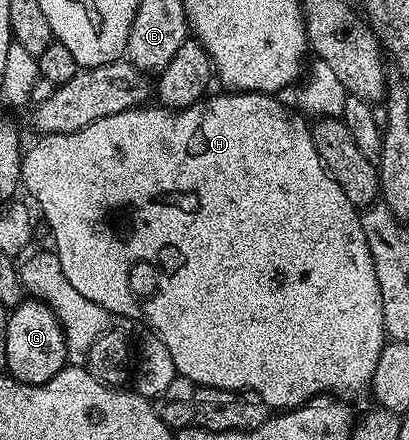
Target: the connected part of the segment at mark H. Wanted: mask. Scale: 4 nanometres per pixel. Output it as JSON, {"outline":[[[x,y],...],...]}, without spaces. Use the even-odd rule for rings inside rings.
{"outline":[[[222,91],[219,97],[213,95],[207,96],[198,102],[197,105],[187,109],[179,109],[177,112],[167,111],[165,108],[146,109],[150,107],[135,107],[127,109],[125,113],[117,113],[111,117],[100,119],[88,127],[84,127],[75,133],[47,133],[39,136],[38,142],[34,146],[27,148],[22,154],[22,185],[27,189],[36,200],[42,204],[42,213],[46,216],[46,225],[50,228],[50,233],[54,236],[53,248],[58,254],[62,270],[68,275],[68,281],[86,299],[101,303],[106,310],[114,311],[118,301],[125,297],[130,297],[134,293],[134,285],[154,285],[154,294],[143,303],[142,309],[146,312],[146,317],[150,320],[151,330],[156,331],[156,336],[172,351],[172,361],[174,363],[174,372],[177,376],[186,377],[194,382],[195,386],[211,385],[221,389],[236,389],[239,391],[249,391],[264,403],[270,405],[271,410],[285,411],[294,409],[302,405],[305,401],[311,401],[313,397],[319,395],[346,395],[342,393],[354,393],[357,389],[362,389],[371,384],[374,380],[376,363],[382,354],[382,348],[388,344],[386,328],[384,327],[384,315],[382,314],[382,296],[380,295],[380,283],[376,275],[374,260],[370,254],[370,248],[366,242],[366,236],[362,230],[362,218],[359,210],[350,202],[348,195],[340,187],[340,183],[330,174],[326,164],[320,159],[316,147],[312,143],[307,122],[302,122],[300,118],[293,117],[284,106],[278,102],[279,98],[274,95],[267,95],[257,91],[249,93],[239,93],[237,91]]]}

